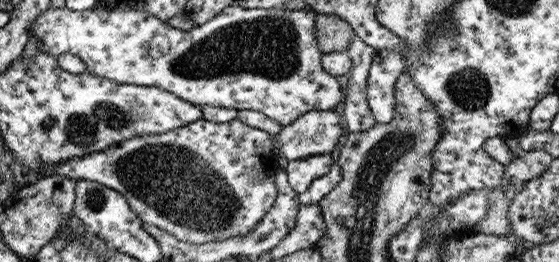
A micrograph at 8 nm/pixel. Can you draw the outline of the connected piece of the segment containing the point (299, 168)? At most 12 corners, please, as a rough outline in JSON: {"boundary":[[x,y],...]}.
{"boundary":[[329,153],[290,161],[288,183],[305,197],[315,179],[327,175]]}

